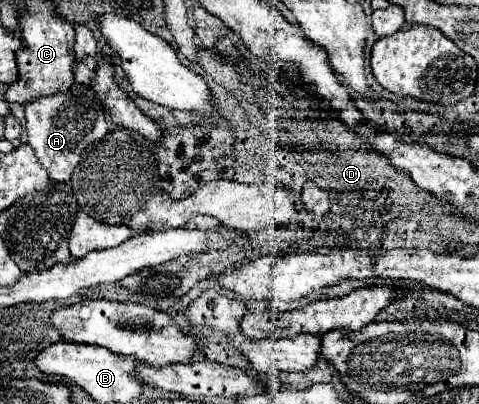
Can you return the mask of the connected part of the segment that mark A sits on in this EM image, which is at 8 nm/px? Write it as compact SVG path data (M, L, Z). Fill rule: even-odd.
M77 82L67 94L59 92L55 96L39 98L37 102L25 104L23 108L27 118L27 142L33 146L41 166L47 170L49 180L55 184L69 182L75 166L81 160L81 152L91 142L107 134L105 108L101 98L93 88L81 88Z

